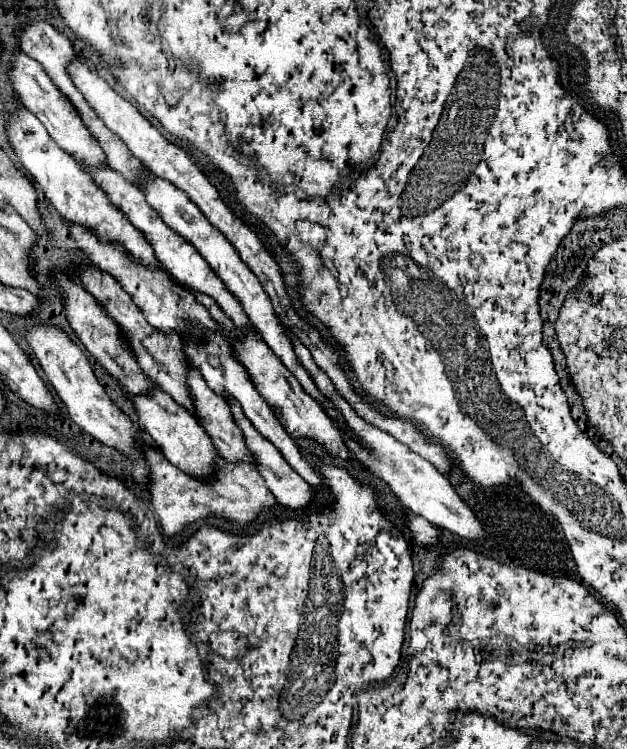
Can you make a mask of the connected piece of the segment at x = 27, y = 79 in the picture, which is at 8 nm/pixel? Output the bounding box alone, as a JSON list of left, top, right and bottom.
[10,52,108,168]

